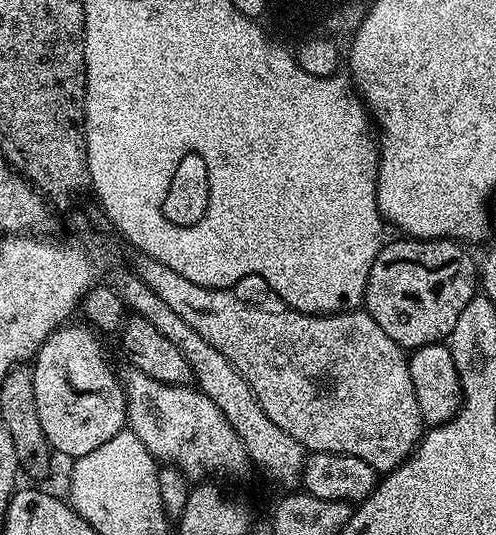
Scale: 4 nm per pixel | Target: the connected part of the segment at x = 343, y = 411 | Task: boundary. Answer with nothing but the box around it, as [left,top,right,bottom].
[134,255,426,475]

